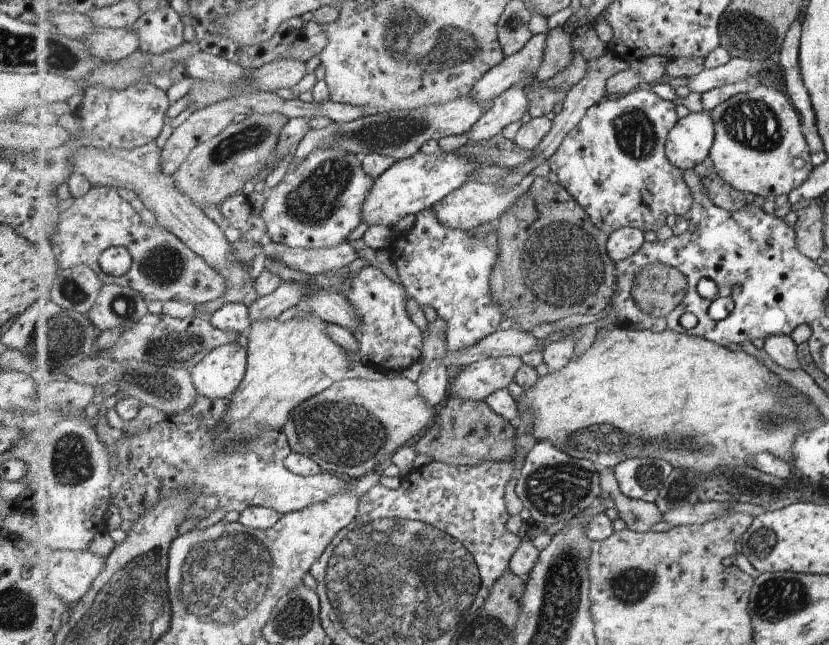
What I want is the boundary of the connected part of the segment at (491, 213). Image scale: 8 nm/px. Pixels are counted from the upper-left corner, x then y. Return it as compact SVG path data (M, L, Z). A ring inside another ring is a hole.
M530 173L526 174L523 176L521 184L517 184L513 188L505 188L505 186L499 186L497 183L481 184L471 180L441 200L434 208L435 214L443 226L449 226L453 230L471 231L485 222L500 222L504 213L508 212L513 204L517 204L527 194L535 179L536 177Z

